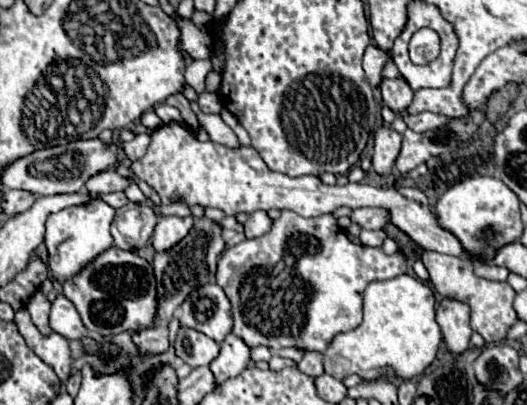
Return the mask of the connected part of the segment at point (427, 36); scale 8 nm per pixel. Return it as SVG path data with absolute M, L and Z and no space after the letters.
M429 27L415 31L409 41L411 61L415 65L427 65L433 59L437 59L437 55L439 55L439 35Z

